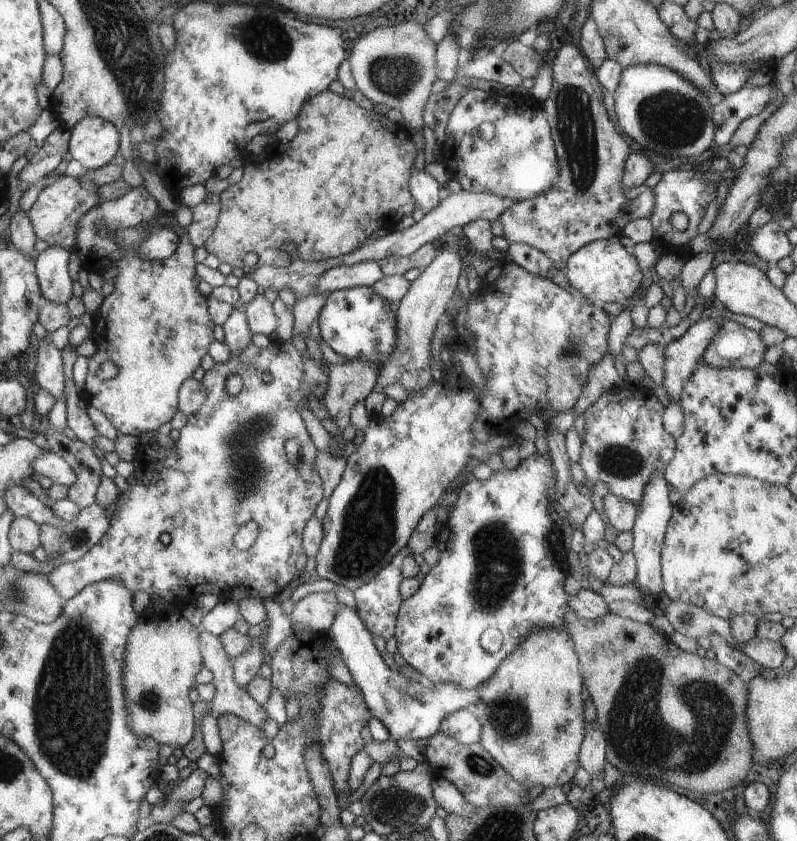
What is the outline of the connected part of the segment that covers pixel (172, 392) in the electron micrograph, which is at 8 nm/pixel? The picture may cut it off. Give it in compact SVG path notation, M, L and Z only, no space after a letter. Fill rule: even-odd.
M173 212L164 213L161 217L157 218L157 224L161 227L172 227L174 231L178 233L180 236L180 246L177 249L177 252L173 254L172 257L165 258L164 260L159 261L151 261L150 259L143 259L139 257L138 249L142 244L143 239L147 237L147 233L149 232L148 227L138 227L129 228L129 229L118 229L113 236L113 239L117 242L117 245L125 250L125 257L121 258L121 261L117 262L117 271L118 274L116 278L113 280L115 283L115 287L113 288L112 293L109 296L104 296L104 300L102 305L96 309L92 314L93 317L93 330L90 336L94 339L96 343L97 349L96 352L90 358L89 369L86 375L85 380L85 392L83 394L83 398L86 400L86 404L88 406L94 406L94 408L98 408L108 420L115 426L118 433L122 434L131 434L132 436L139 437L142 432L147 432L149 430L158 430L162 424L166 424L166 422L170 422L172 417L179 409L179 390L182 383L190 378L194 377L194 370L200 366L200 360L204 358L204 356L208 356L206 352L208 352L208 346L212 344L212 340L214 340L214 332L212 332L212 328L214 328L213 317L209 313L207 297L203 295L199 286L200 283L196 280L196 264L194 258L195 246L193 242L190 240L188 229L185 227L180 227L176 223L176 217L174 217ZM104 362L114 362L114 364L119 367L118 373L111 379L101 380L97 377L96 372L100 368L100 365Z

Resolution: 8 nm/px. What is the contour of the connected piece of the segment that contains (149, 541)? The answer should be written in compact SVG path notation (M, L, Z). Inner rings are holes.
M291 340L287 341L272 341L268 343L267 347L257 347L254 345L254 343L250 343L246 348L243 348L241 351L238 351L237 353L231 352L229 360L224 363L216 363L212 366L212 368L206 370L203 375L200 375L200 381L202 383L202 386L206 389L206 398L204 399L204 402L202 403L202 406L190 416L187 416L186 424L179 430L180 437L178 440L175 441L176 450L166 450L166 448L162 448L158 445L156 442L155 444L152 444L150 448L144 448L144 450L140 450L142 454L136 458L136 460L132 461L132 464L134 464L135 469L132 473L132 476L129 476L127 478L127 482L129 484L129 487L124 492L121 492L119 494L119 497L115 500L114 506L111 509L111 527L107 530L107 533L102 537L102 540L96 545L93 546L82 558L79 558L77 561L70 561L69 563L62 563L58 568L55 568L51 573L48 574L50 577L50 580L53 582L53 585L57 587L58 594L61 595L63 599L70 600L72 597L75 597L78 593L81 592L82 589L85 588L85 586L93 585L94 583L100 582L100 581L122 581L126 587L128 587L132 592L146 592L146 594L149 594L150 597L160 597L163 600L172 602L175 606L181 606L182 608L186 605L189 605L196 601L198 596L201 596L203 594L208 593L216 593L219 596L220 599L228 599L232 602L239 603L242 599L251 599L251 598L259 598L265 601L266 599L275 599L276 596L282 592L282 590L290 584L290 581L293 579L296 579L300 576L300 572L304 570L304 564L306 564L306 554L304 554L304 550L302 550L302 530L304 530L304 526L306 526L306 522L312 518L314 515L314 508L318 506L318 502L324 498L322 496L322 482L320 482L320 476L318 476L318 472L316 472L316 468L314 468L314 458L316 458L316 447L312 442L310 442L310 436L308 436L308 429L307 426L304 426L304 422L302 422L302 416L300 416L300 410L302 410L304 407L307 406L307 402L309 401L309 396L314 394L318 401L322 402L324 400L325 392L327 391L327 382L329 379L329 366L330 364L328 362L322 363L321 361L314 360L314 358L310 357L308 351L306 352L306 356L302 356L302 354L292 345ZM234 374L238 374L238 376L241 376L243 380L243 387L240 390L240 392L236 395L231 395L226 391L226 380L228 380L228 376L234 376ZM294 438L296 444L298 444L298 448L294 450L294 454L292 452L288 453L286 452L286 442L288 440L292 440ZM250 520L254 520L256 524L259 526L259 532L255 539L255 542L252 546L250 546L247 550L240 550L234 545L234 541L232 541L232 538L234 538L234 535L238 532L238 529L243 524L246 524L247 522L250 522ZM163 532L168 532L171 536L171 542L168 545L164 545L160 541L160 535Z

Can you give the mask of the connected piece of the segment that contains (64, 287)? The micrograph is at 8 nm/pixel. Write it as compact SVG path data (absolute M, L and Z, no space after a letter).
M49 246L37 256L36 275L46 301L66 305L73 297L72 279L68 273L68 259L72 251L61 246Z

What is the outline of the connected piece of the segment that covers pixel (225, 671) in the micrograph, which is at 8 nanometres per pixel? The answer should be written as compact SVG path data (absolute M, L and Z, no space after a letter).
M202 631L202 634L200 634L200 656L204 658L204 666L213 674L213 684L216 689L209 714L215 719L223 714L236 715L248 722L254 723L254 726L262 729L264 717L269 717L269 715L266 709L260 706L240 683L235 681L233 658L227 655L220 637L214 636L210 632Z

